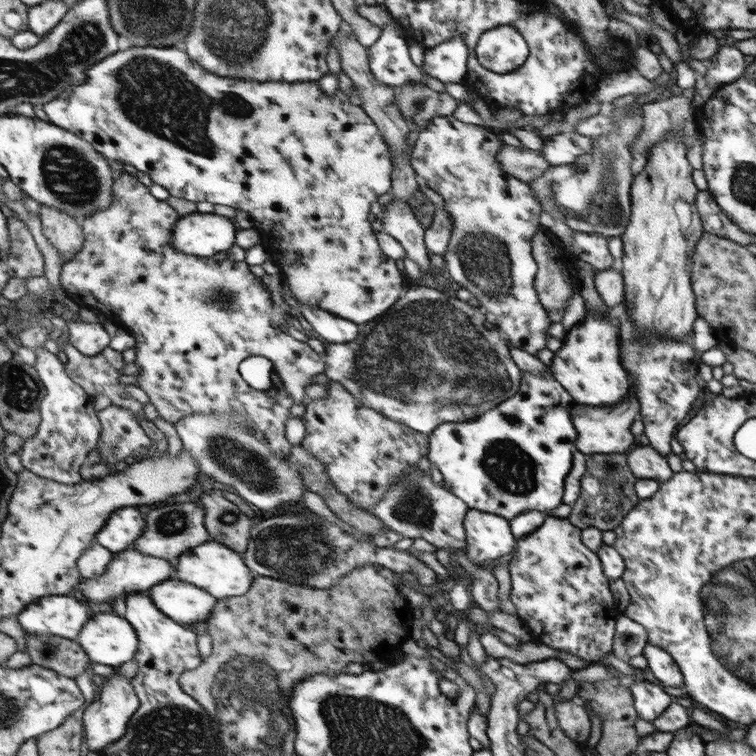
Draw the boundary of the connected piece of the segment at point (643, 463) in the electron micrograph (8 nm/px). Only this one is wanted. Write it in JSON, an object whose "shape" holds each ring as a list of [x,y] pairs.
{"shape":[[[638,445],[627,452],[628,468],[637,479],[649,478],[659,483],[667,481],[674,474],[666,457],[658,454],[650,445]]]}

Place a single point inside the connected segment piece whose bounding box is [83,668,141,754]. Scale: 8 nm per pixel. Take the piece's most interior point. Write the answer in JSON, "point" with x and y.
{"point":[106,720]}

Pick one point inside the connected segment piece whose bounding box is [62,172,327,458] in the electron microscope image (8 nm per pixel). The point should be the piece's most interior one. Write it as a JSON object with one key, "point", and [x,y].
{"point":[195,320]}

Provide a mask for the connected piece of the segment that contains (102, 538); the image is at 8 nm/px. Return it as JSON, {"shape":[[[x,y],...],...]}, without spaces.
{"shape":[[[136,506],[118,509],[108,519],[106,527],[100,531],[97,542],[115,553],[135,548],[136,541],[148,529],[148,514]]]}

